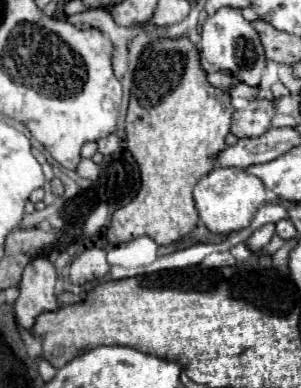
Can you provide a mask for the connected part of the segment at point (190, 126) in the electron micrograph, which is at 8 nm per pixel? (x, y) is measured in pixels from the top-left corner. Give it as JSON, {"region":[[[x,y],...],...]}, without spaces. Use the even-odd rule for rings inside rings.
{"region":[[[188,37],[176,39],[156,39],[144,47],[134,79],[132,79],[132,95],[126,113],[126,141],[128,149],[140,165],[142,189],[128,205],[118,209],[112,217],[112,223],[106,231],[110,243],[128,243],[136,237],[148,235],[158,245],[170,245],[180,237],[188,235],[198,223],[198,209],[194,203],[194,185],[200,177],[214,169],[218,153],[226,149],[226,135],[232,125],[232,101],[228,91],[218,89],[208,83],[206,71],[200,65],[200,53],[196,45]]]}

